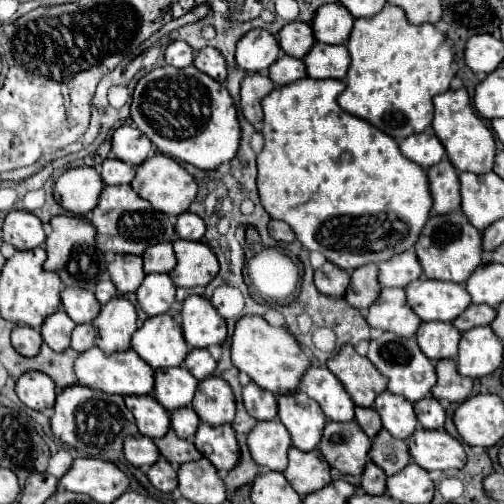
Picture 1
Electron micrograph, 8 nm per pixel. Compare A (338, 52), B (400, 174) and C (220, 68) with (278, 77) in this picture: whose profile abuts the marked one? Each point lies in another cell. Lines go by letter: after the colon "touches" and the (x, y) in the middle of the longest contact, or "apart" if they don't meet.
A: touches (305, 67)
B: touches (292, 81)
C: apart

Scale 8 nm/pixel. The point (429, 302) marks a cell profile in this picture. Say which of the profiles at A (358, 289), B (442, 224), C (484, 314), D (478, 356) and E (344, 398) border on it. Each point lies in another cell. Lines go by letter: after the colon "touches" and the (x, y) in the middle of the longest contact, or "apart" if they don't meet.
A: apart
B: touches (443, 280)
C: touches (462, 312)
D: apart
E: apart

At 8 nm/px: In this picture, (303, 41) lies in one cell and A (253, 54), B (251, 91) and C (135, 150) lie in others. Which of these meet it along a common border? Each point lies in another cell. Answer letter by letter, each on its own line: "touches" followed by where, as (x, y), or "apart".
A: touches (279, 42)
B: apart
C: apart

